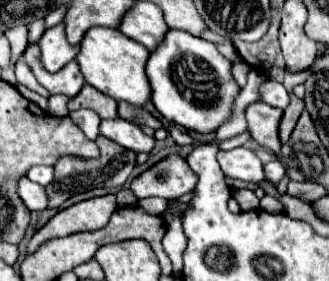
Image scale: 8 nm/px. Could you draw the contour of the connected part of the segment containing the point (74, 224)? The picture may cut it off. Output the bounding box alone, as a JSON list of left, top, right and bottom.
[27,194,117,254]

